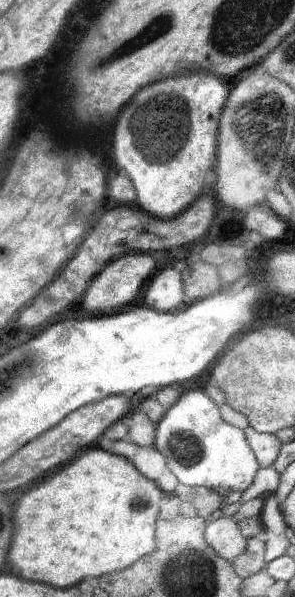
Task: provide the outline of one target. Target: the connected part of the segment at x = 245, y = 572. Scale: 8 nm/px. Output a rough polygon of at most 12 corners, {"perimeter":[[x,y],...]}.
{"perimeter":[[266,537],[247,540],[245,553],[232,564],[242,580],[265,572],[269,565]]}

